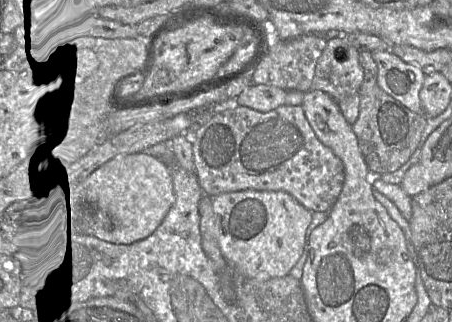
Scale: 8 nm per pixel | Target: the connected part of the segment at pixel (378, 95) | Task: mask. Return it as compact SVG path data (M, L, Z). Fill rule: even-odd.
M370 51L360 52L364 79L358 91L359 116L352 125L359 148L372 176L381 176L398 170L412 156L427 124L425 113L414 113L386 94L378 85L378 69Z

